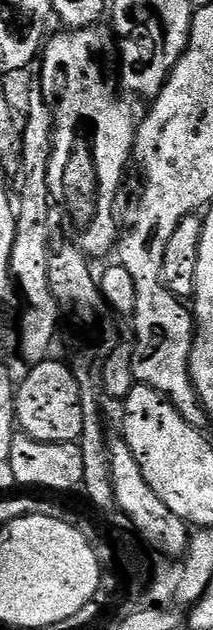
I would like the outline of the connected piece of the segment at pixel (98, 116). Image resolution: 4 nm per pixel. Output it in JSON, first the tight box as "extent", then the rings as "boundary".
{"extent":[40,29,136,255],"boundary":[[[79,29],[77,31],[61,31],[62,33],[58,33],[49,38],[45,42],[44,45],[44,56],[41,58],[40,66],[42,65],[42,89],[40,89],[41,96],[45,97],[46,104],[50,106],[52,110],[52,116],[54,119],[54,150],[52,151],[52,155],[50,156],[50,162],[48,163],[48,187],[50,188],[51,194],[58,195],[63,192],[63,183],[64,183],[64,171],[65,165],[69,161],[71,144],[75,140],[76,133],[74,133],[74,128],[77,127],[78,121],[90,121],[90,125],[94,128],[94,137],[92,136],[92,144],[94,150],[94,159],[95,163],[98,165],[98,197],[97,197],[97,218],[96,218],[96,227],[90,227],[82,233],[83,237],[80,237],[80,244],[83,249],[86,250],[87,254],[95,255],[94,253],[102,253],[105,249],[113,250],[116,245],[116,238],[119,236],[120,228],[118,229],[118,225],[120,226],[119,218],[116,216],[116,206],[119,204],[118,201],[118,192],[122,189],[122,176],[126,173],[126,164],[129,163],[130,157],[132,161],[132,154],[135,152],[134,148],[134,138],[136,136],[136,117],[134,121],[134,109],[129,105],[126,101],[121,101],[120,98],[117,97],[116,94],[110,90],[110,85],[106,82],[106,77],[102,74],[102,69],[98,66],[98,61],[94,58],[94,37],[93,32],[90,29]]]}

